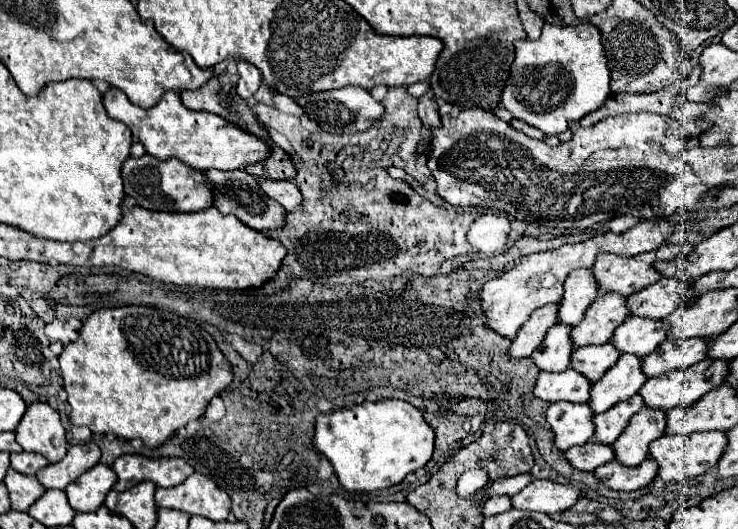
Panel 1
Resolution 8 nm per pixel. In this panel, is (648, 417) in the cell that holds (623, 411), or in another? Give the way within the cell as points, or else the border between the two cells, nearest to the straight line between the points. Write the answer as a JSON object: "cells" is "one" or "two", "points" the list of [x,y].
{"cells":"two","points":[[612,445],[622,435],[632,416],[635,416],[645,406]]}

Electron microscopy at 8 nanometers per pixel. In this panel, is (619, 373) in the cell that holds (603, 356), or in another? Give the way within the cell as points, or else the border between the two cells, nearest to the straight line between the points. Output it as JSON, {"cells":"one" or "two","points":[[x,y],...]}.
{"cells":"two","points":[[593,383],[600,380],[600,378],[602,378],[602,376],[604,376],[604,374],[610,368],[612,368],[614,364],[616,364],[621,354]]}

